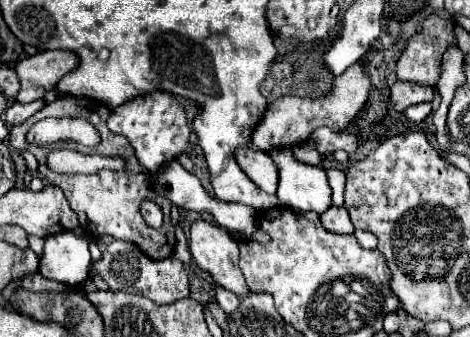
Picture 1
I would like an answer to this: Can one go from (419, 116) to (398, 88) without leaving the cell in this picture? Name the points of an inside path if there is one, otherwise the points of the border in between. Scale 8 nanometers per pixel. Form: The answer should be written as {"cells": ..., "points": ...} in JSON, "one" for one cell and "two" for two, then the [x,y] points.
{"cells":"two","points":[[403,113],[409,106],[420,104],[421,102],[431,103]]}

